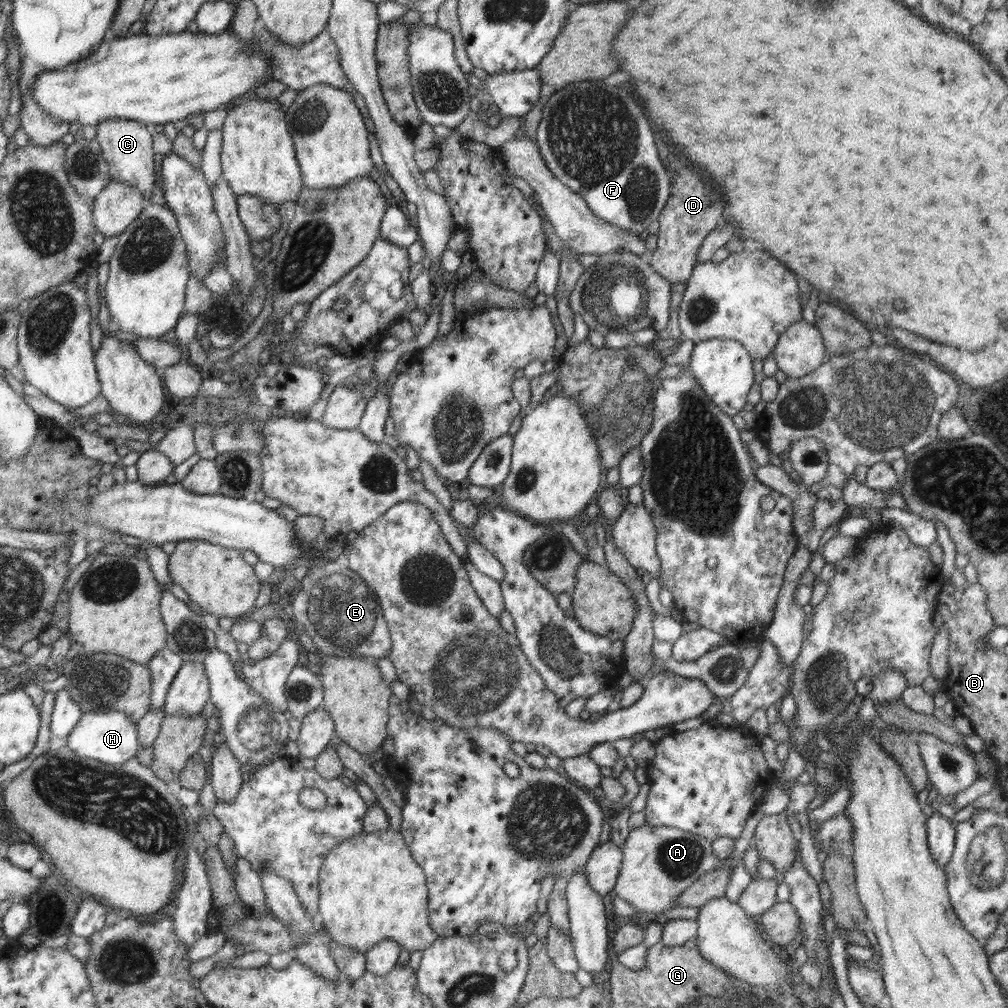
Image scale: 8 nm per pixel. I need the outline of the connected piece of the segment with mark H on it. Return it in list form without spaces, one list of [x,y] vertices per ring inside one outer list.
[[[122,711],[83,713],[76,727],[66,739],[67,747],[76,752],[80,758],[91,758],[104,764],[120,766],[137,756],[140,750],[136,724]]]

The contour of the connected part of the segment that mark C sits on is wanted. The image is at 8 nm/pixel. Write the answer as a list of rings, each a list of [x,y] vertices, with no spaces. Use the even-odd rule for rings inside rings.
[[[104,119],[95,126],[95,139],[99,142],[111,178],[140,190],[143,206],[152,204],[156,166],[154,165],[153,138],[149,126],[128,119]]]

